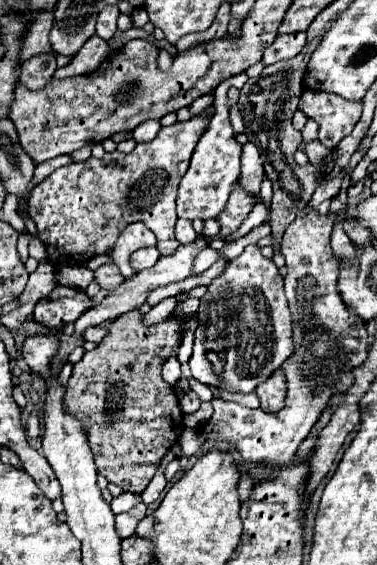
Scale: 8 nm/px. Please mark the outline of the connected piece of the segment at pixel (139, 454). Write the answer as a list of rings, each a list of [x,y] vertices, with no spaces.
[[[132,310],[114,318],[106,338],[94,350],[86,352],[72,368],[72,376],[66,384],[64,410],[76,416],[76,420],[86,428],[88,446],[94,454],[98,474],[120,486],[124,492],[142,492],[150,484],[158,462],[184,430],[184,414],[180,410],[176,390],[162,378],[162,366],[168,358],[178,354],[184,334],[186,322],[180,316],[170,316],[158,324],[146,326],[144,314],[140,310]]]

